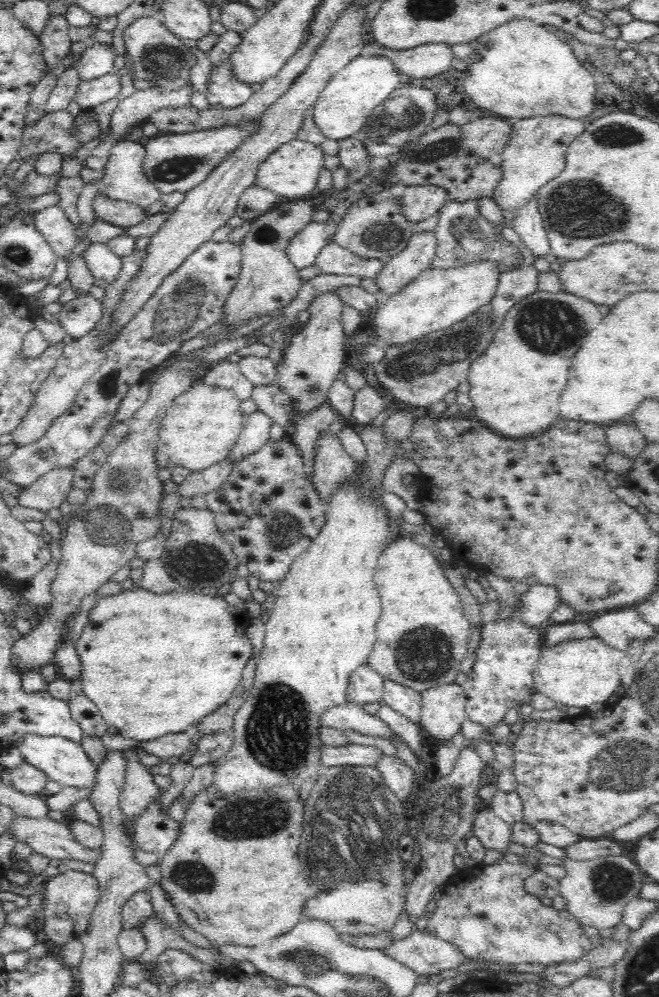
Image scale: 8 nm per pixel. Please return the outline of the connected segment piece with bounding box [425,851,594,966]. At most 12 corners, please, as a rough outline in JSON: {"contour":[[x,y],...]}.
{"contour":[[506,851],[441,886],[425,931],[476,962],[580,960],[576,917]]}

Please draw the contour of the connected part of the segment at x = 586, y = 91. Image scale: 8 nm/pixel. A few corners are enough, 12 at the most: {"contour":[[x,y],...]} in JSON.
{"contour":[[529,18],[479,36],[463,89],[509,121],[596,110],[594,75]]}

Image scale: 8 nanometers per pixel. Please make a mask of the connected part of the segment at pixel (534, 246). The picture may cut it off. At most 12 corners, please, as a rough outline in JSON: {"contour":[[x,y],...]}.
{"contour":[[537,197],[521,207],[514,232],[535,257],[551,254]]}

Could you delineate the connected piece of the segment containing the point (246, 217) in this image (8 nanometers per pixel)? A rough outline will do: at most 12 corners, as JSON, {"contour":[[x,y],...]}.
{"contour":[[248,188],[235,216],[254,222],[275,209],[282,198],[266,188]]}

